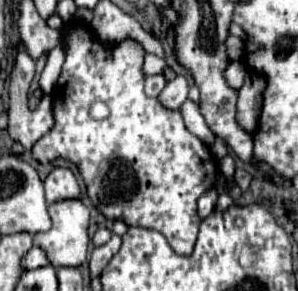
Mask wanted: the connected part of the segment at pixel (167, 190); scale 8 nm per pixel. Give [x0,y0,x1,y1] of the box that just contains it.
[32,17,218,255]

